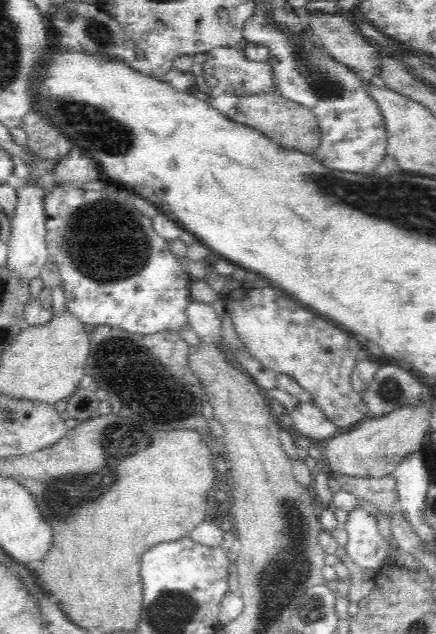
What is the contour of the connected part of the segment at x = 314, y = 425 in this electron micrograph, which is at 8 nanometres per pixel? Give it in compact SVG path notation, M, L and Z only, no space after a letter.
M312 401L300 403L289 414L293 418L293 430L296 435L315 443L319 444L340 433Z

